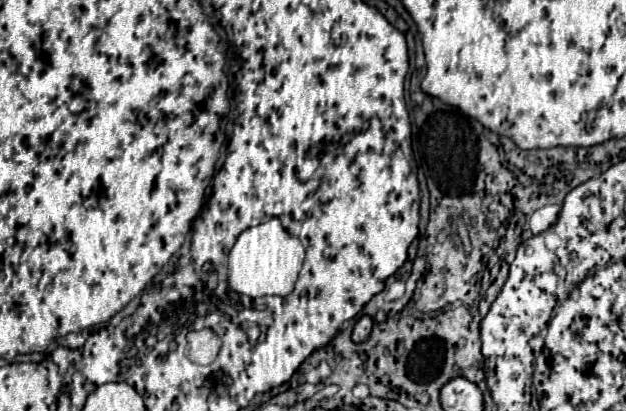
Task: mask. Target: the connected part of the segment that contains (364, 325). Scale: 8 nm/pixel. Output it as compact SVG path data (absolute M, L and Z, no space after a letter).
M363 315L357 323L355 323L355 329L353 329L353 341L355 343L363 343L369 339L371 335L371 327L373 327L373 319Z

